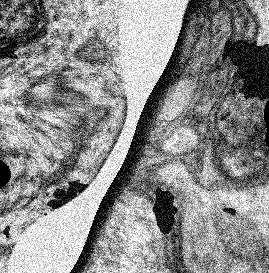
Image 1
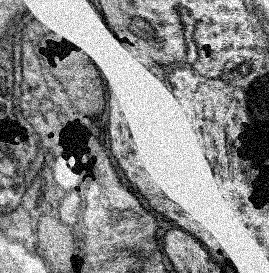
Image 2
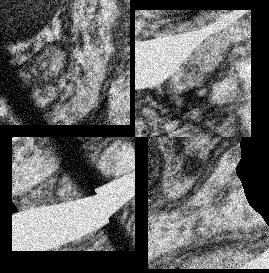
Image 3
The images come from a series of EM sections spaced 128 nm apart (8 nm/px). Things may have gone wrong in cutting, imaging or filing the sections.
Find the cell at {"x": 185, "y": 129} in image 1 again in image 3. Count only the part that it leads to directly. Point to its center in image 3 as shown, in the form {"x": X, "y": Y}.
{"x": 118, "y": 159}

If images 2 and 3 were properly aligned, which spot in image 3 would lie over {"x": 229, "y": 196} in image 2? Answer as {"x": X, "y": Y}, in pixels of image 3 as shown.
{"x": 90, "y": 22}

